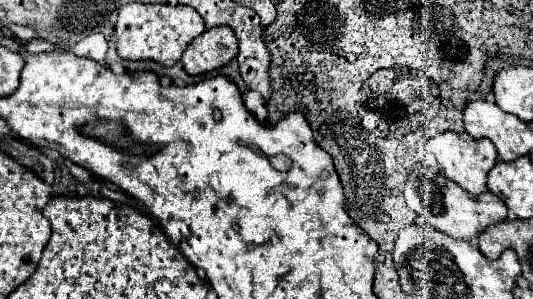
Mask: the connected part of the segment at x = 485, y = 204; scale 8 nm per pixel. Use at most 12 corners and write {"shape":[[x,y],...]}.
{"shape":[[435,173],[425,225],[469,241],[507,217],[491,191],[471,195]]}

